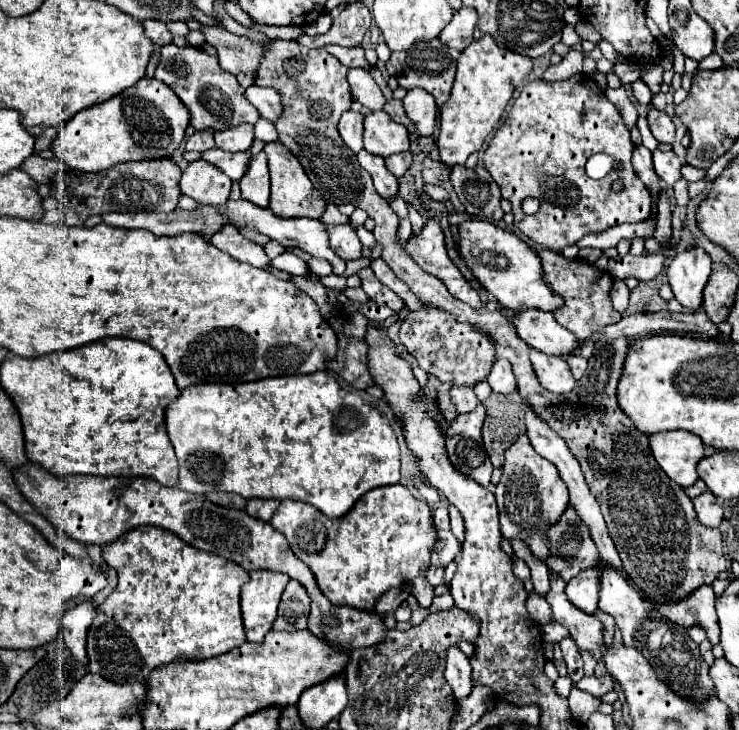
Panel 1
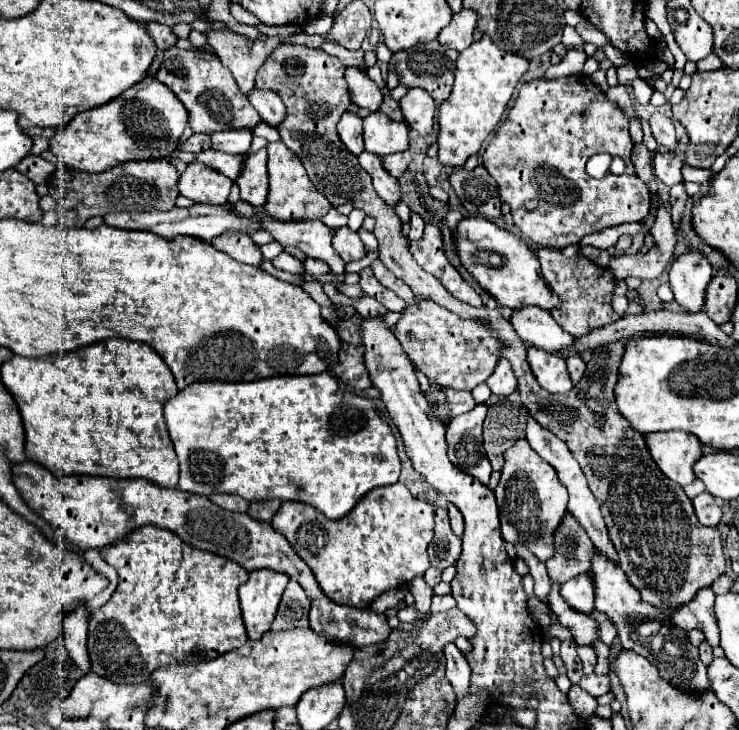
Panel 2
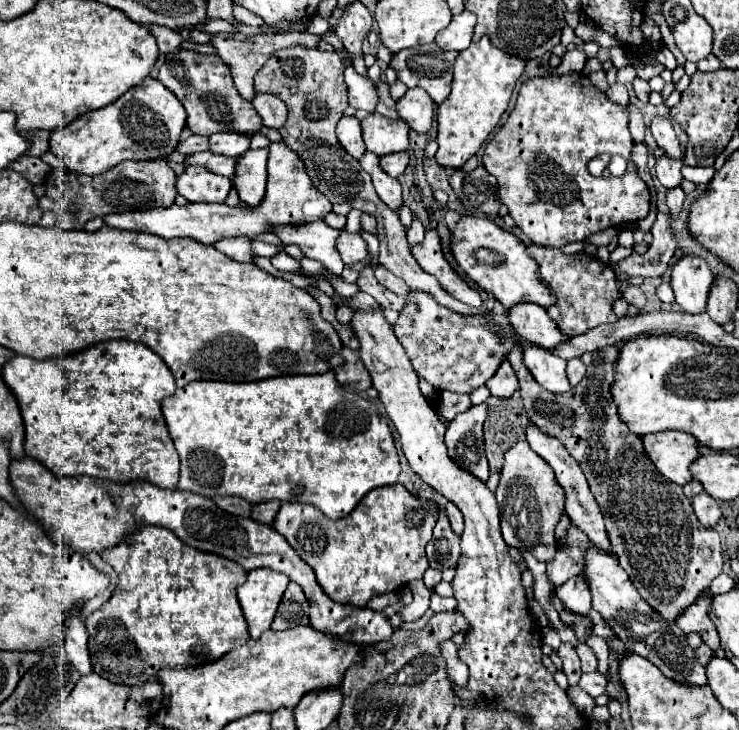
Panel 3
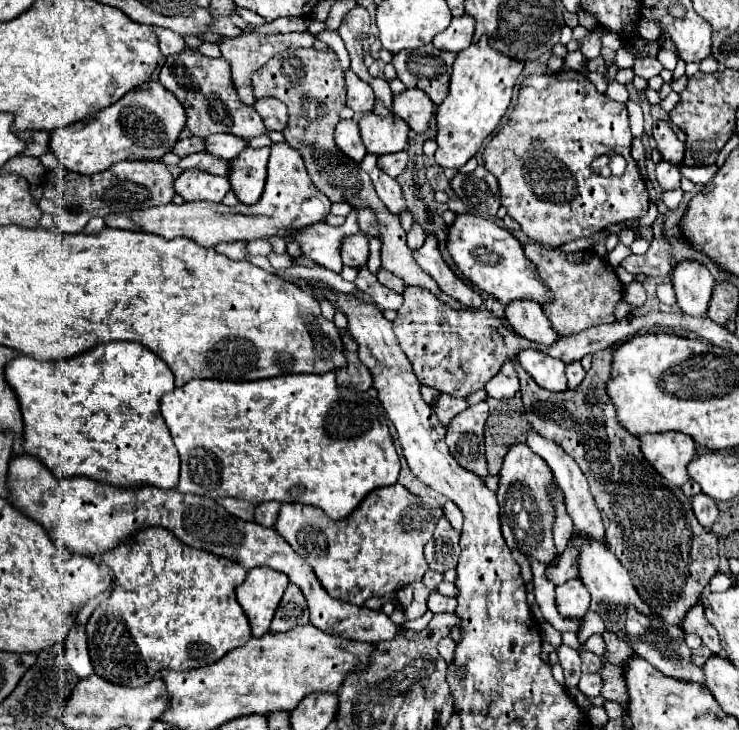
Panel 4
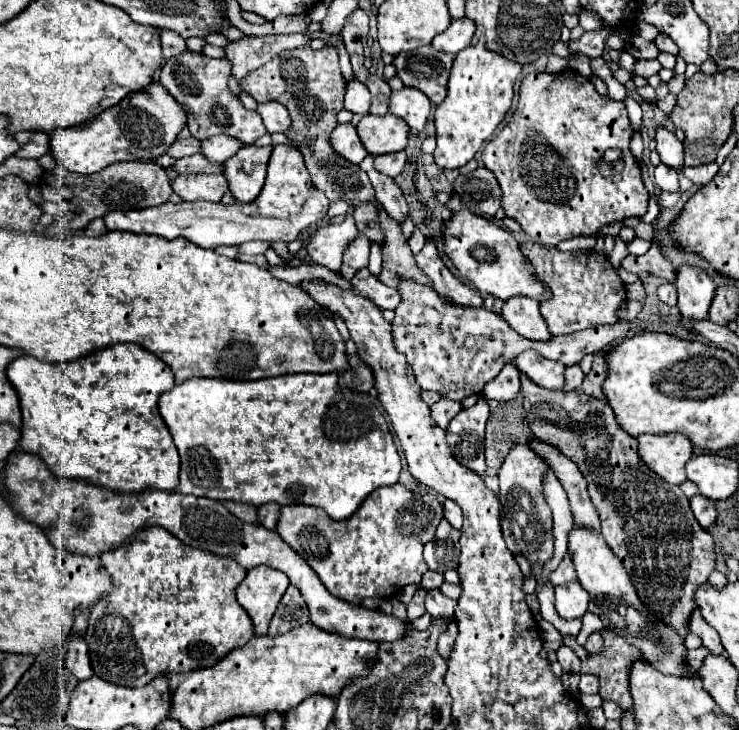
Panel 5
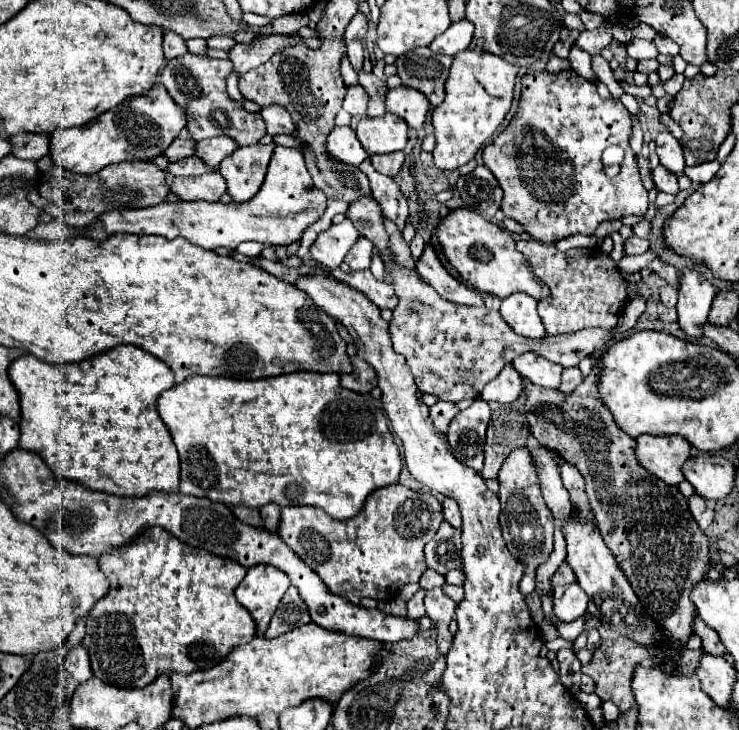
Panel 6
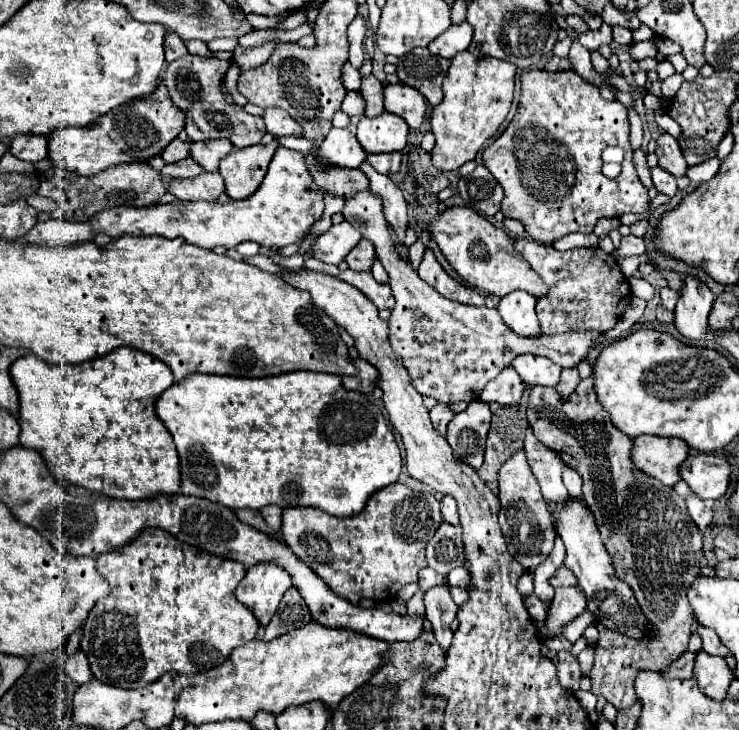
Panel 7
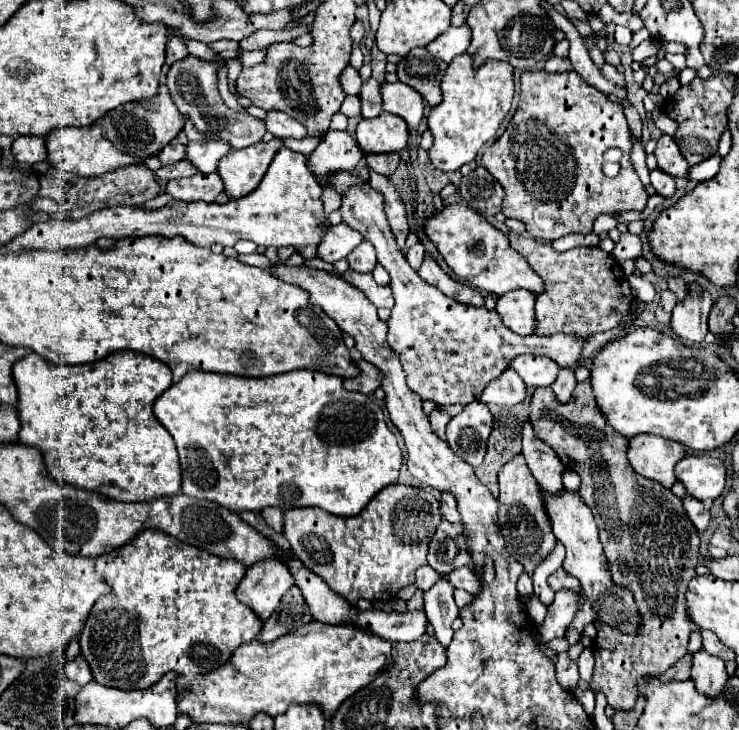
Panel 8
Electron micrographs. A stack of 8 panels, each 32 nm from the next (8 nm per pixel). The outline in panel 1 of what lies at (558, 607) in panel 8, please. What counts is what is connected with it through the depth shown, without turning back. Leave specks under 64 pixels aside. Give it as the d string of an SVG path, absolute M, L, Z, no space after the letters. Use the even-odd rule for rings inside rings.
M590 568L578 576L574 576L574 580L570 580L564 588L566 598L580 608L582 612L594 614L596 612L596 604L598 604L598 570Z

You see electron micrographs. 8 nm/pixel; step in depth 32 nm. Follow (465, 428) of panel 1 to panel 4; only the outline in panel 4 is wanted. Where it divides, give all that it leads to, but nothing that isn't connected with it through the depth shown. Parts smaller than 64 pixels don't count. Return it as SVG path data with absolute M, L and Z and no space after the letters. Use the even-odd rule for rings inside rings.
M478 402L454 416L448 424L446 444L450 454L458 464L468 468L480 478L486 478L486 458L484 458L484 422L488 418L488 404Z

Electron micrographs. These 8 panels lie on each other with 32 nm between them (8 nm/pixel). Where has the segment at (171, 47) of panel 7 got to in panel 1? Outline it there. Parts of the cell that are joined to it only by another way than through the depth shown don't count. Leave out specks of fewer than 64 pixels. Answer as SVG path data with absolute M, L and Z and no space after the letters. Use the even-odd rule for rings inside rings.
M144 20L142 22L144 26L144 32L146 36L156 44L156 46L166 46L166 44L172 44L172 34L168 30L166 24L162 24L160 20Z

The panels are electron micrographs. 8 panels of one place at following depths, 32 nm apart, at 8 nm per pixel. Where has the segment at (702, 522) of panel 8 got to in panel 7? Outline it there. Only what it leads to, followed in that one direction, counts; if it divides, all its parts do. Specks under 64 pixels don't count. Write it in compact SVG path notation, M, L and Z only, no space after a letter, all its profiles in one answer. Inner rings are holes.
M690 494L686 498L686 508L688 508L690 518L694 520L694 524L700 528L700 532L704 532L712 522L712 508L694 494Z

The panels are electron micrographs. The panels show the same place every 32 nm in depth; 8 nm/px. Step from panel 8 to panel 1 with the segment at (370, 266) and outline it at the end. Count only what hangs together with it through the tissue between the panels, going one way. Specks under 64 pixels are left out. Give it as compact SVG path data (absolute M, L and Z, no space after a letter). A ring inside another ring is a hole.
M344 224L344 226L326 226L326 230L330 234L330 246L342 260L348 262L354 258L362 258L362 244L354 228Z

